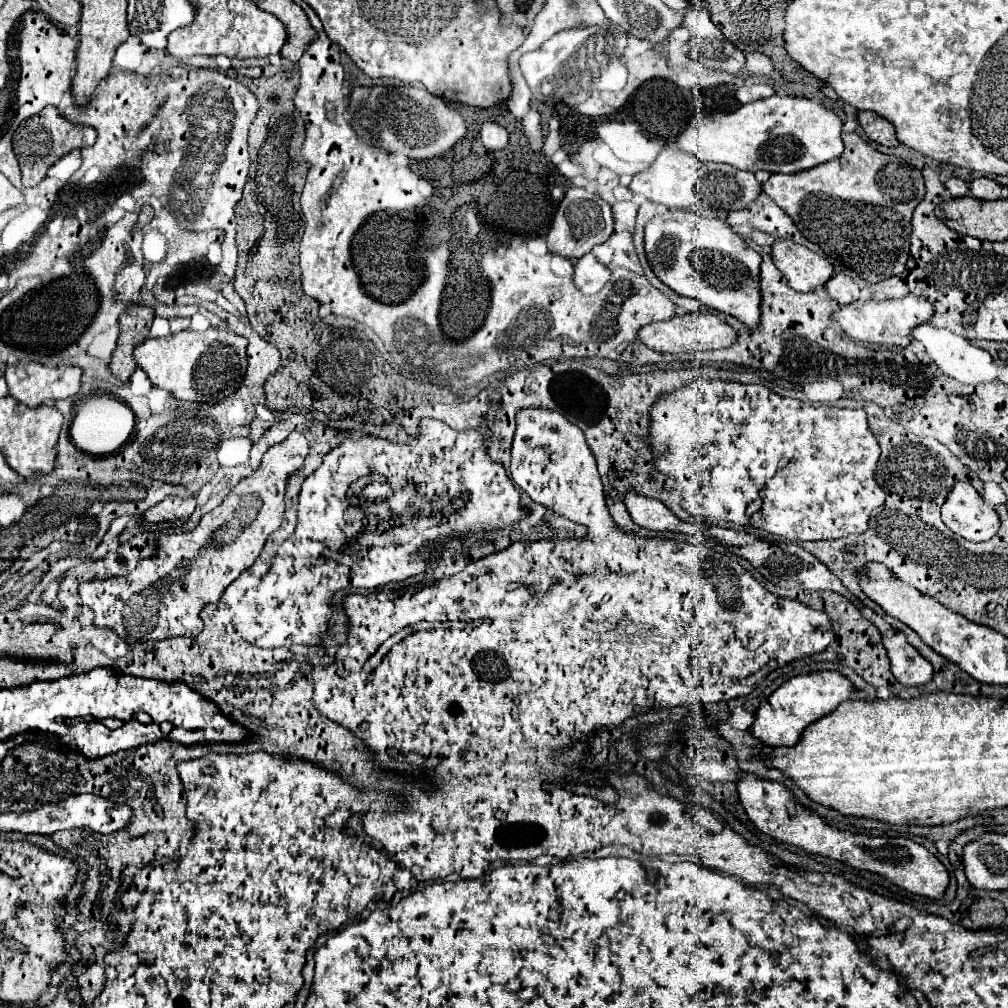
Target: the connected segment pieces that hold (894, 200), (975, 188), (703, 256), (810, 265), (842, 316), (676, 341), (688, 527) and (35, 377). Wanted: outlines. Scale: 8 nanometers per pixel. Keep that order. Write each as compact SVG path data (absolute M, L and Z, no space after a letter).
M844 133L842 139L846 149L838 159L792 175L776 173L764 183L762 189L776 201L778 207L782 207L790 215L790 219L796 223L800 233L806 235L806 239L822 247L830 261L836 259L836 263L858 273L864 281L878 283L904 271L912 235L912 213L920 199L924 199L926 187L922 173L904 159L872 149L868 141L864 141L858 133Z
M978 177L970 183L970 195L976 199L998 199L1000 197L1000 185L988 177Z
M676 209L676 211L666 211L662 215L656 215L644 229L644 247L646 247L646 257L656 273L656 277L674 289L678 295L684 297L694 297L702 301L706 307L734 315L748 327L756 327L760 321L760 291L758 291L758 281L760 281L760 263L762 257L738 235L732 231L732 227L722 221L722 219L704 219L696 215L694 211L688 209Z
M778 239L772 245L772 259L788 279L790 287L800 293L824 287L824 283L834 275L834 267L828 259L790 239Z
M904 297L904 299L884 299L884 301L856 301L848 307L840 307L836 313L832 313L832 319L842 327L842 331L856 339L866 343L878 343L878 345L892 345L892 347L906 347L910 343L910 333L916 325L928 321L934 313L932 303L920 297Z
M686 313L684 317L672 317L668 321L658 321L640 329L640 339L650 349L660 353L682 353L682 351L706 351L706 349L724 349L736 343L738 331L722 321L716 313Z
M628 491L624 497L624 505L632 517L632 521L640 527L652 529L652 531L678 531L696 535L698 527L694 523L686 523L678 519L664 503L652 497L642 497L634 491Z
M34 361L8 365L4 371L10 395L28 407L38 407L42 403L52 403L56 399L66 399L66 397L76 395L80 391L80 375L82 375L82 369L74 365L60 369L60 367L46 367Z

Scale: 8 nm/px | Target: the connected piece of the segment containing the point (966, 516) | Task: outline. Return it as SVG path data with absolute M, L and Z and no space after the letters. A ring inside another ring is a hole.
M968 481L954 483L952 491L948 493L948 497L946 497L944 505L942 505L942 521L944 521L944 525L952 533L960 535L966 541L974 541L974 543L992 539L998 533L998 529L1000 529L1000 517L998 517L998 513L992 507L986 505L982 495Z

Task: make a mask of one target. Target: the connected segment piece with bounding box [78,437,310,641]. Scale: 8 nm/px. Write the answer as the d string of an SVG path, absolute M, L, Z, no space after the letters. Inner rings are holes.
M300 437L300 449L296 451L288 441L272 445L264 453L258 471L244 477L212 513L200 519L194 531L160 535L156 539L156 555L144 559L140 573L132 571L128 577L96 577L80 584L78 590L84 604L94 611L94 625L108 627L120 637L126 637L126 633L144 633L146 641L198 635L202 631L202 607L220 599L224 589L258 559L266 537L280 527L286 483L304 467L308 451L310 447L304 437ZM160 583L164 583L164 593L156 601L148 593Z

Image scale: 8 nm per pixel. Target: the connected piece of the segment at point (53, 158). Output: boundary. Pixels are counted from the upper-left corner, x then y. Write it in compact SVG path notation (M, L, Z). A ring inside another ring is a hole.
M44 107L40 113L30 117L28 121L20 123L20 127L14 133L14 153L18 157L20 169L22 169L22 183L24 187L38 185L44 177L50 165L54 165L62 155L72 151L74 147L88 147L96 141L96 129L84 123L72 123L64 119L56 107Z

